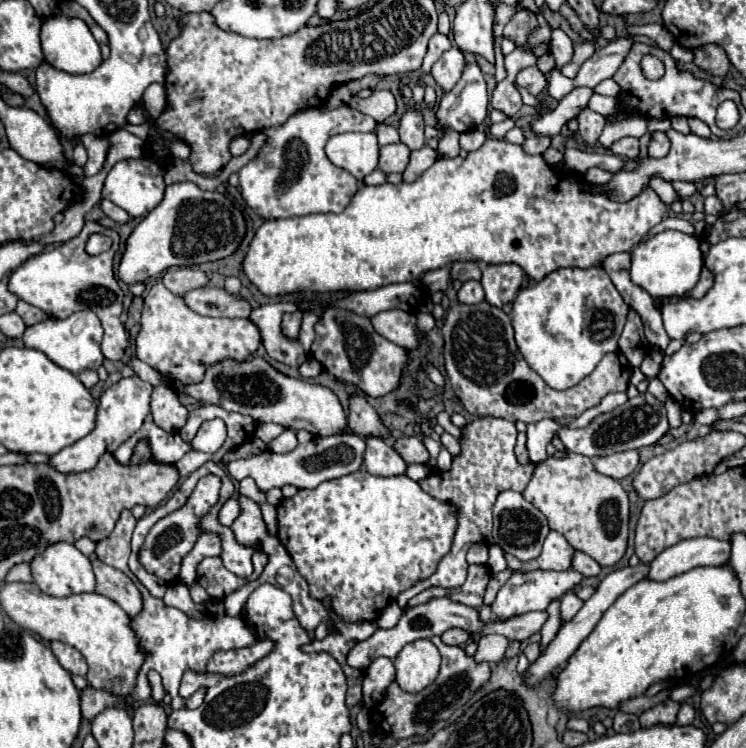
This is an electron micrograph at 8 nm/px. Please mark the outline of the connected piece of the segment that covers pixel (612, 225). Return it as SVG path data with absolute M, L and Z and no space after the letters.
M488 136L488 140L466 158L438 158L410 184L360 186L348 208L340 214L306 214L284 220L266 220L248 246L242 270L264 296L376 290L394 282L418 280L424 272L444 268L458 260L480 260L486 264L514 262L522 266L532 280L542 280L558 268L600 266L606 256L632 250L650 228L664 218L666 204L652 188L646 188L630 202L614 202L606 196L582 192L582 180L580 174L554 176L554 170L542 156L528 156L520 146Z

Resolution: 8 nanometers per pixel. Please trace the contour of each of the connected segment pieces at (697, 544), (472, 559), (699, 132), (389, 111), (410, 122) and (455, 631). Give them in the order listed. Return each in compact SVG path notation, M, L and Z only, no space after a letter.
M716 538L682 540L660 552L648 570L648 580L664 582L696 566L722 566L730 558L730 542Z
M472 544L470 550L468 550L466 560L470 564L480 564L480 566L486 564L486 560L488 560L488 546L486 544Z
M690 118L688 124L690 124L690 130L692 130L696 136L700 136L700 138L710 138L710 136L712 136L710 128L708 128L702 120L698 120L698 118Z
M374 90L370 98L352 96L348 106L358 110L358 112L362 112L362 114L372 116L376 122L384 122L388 116L392 116L396 112L394 96L388 90Z
M408 110L402 116L398 132L400 132L400 140L410 150L418 150L418 148L422 148L426 144L426 140L424 140L424 122L422 122L420 112L416 112L416 110Z
M452 628L452 630L448 630L448 632L442 634L442 642L444 642L444 644L452 644L452 646L466 644L468 638L470 638L470 634L464 632L464 630L460 630L460 628Z

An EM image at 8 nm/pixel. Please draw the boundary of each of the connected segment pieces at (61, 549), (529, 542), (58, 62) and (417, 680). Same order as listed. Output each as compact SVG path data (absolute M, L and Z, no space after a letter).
M68 542L50 544L40 556L36 556L30 562L30 568L32 568L32 578L38 584L38 588L50 596L70 596L70 594L80 594L80 592L94 592L94 586L96 586L90 560L74 544L68 544Z
M506 490L498 496L496 504L494 504L494 528L492 528L492 536L494 542L508 554L512 554L514 558L518 558L520 562L528 562L540 556L542 552L542 542L548 536L550 528L546 522L546 516L532 506L530 502L526 502L522 498L520 492L514 490Z
M48 16L48 20L42 22L40 30L40 42L44 50L46 62L50 62L54 68L70 72L70 74L88 74L96 70L102 62L100 46L94 40L88 24L80 18L68 18L68 16Z
M414 640L398 652L394 668L402 690L420 692L438 676L440 652L430 640Z

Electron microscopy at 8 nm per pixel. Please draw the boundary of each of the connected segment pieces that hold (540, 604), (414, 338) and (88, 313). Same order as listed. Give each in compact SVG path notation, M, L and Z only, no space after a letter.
M544 570L514 572L510 576L510 580L500 588L500 592L498 592L498 596L492 604L492 612L496 614L496 620L506 620L506 618L512 618L514 614L526 614L526 612L532 612L532 610L546 610L548 604L552 602L552 598L560 598L570 588L580 584L580 580L582 580L582 576L574 570L564 570L564 572L544 572Z
M388 310L388 312L378 312L376 316L370 318L374 330L388 338L390 342L414 350L418 348L418 330L416 330L416 316L404 310Z
M82 310L64 320L48 318L48 320L36 322L26 328L22 340L28 348L36 348L36 350L44 352L60 368L64 368L72 374L80 374L82 370L98 370L100 364L104 362L104 356L100 352L102 334L104 334L104 330L102 330L98 316L92 310Z

